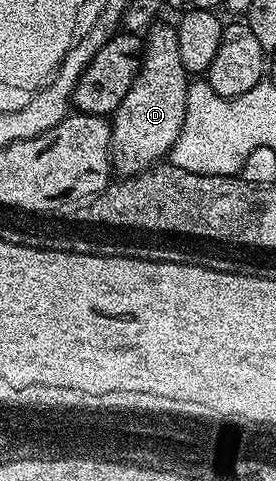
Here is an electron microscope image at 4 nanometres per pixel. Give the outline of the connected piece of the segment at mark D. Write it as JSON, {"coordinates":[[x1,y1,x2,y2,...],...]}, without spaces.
{"coordinates":[[157,20,149,26,143,38,141,70,135,84,119,108,111,115,111,158,125,176,148,170,181,139,185,109,189,103,190,75,185,73,183,59,179,56,179,36,176,25,164,26]]}

